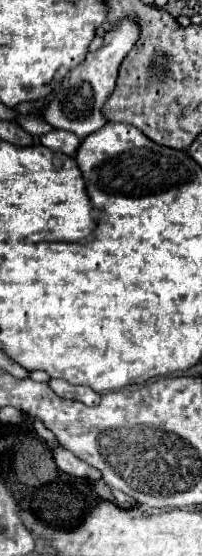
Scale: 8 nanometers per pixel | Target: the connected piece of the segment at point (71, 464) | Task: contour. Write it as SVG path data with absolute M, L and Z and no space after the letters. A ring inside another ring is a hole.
M59 446L59 454L55 454L55 462L57 466L71 474L71 476L83 476L83 478L89 478L89 480L99 480L99 470L95 470L93 466L89 466L87 462L75 458L69 450L65 450L63 446Z

